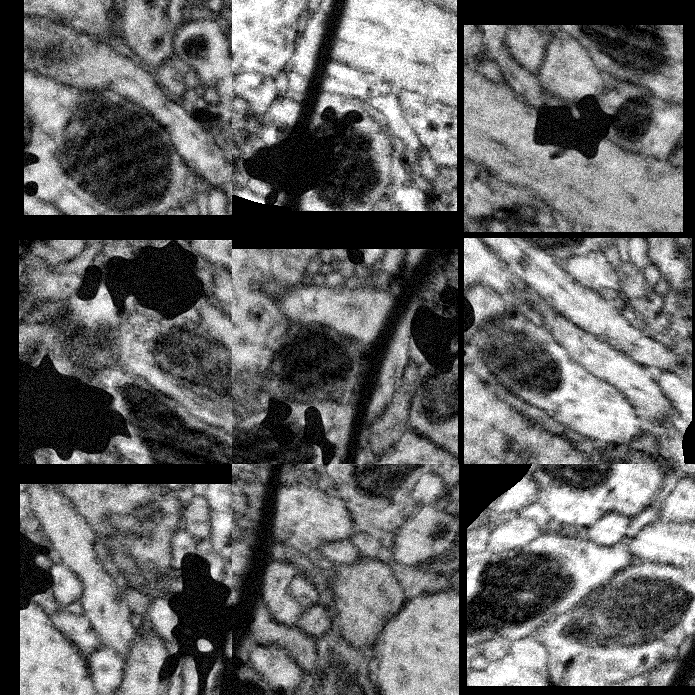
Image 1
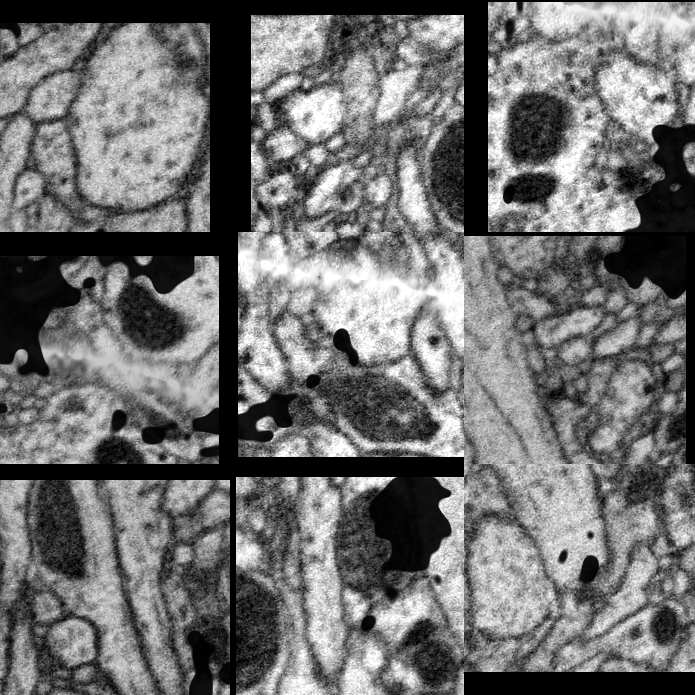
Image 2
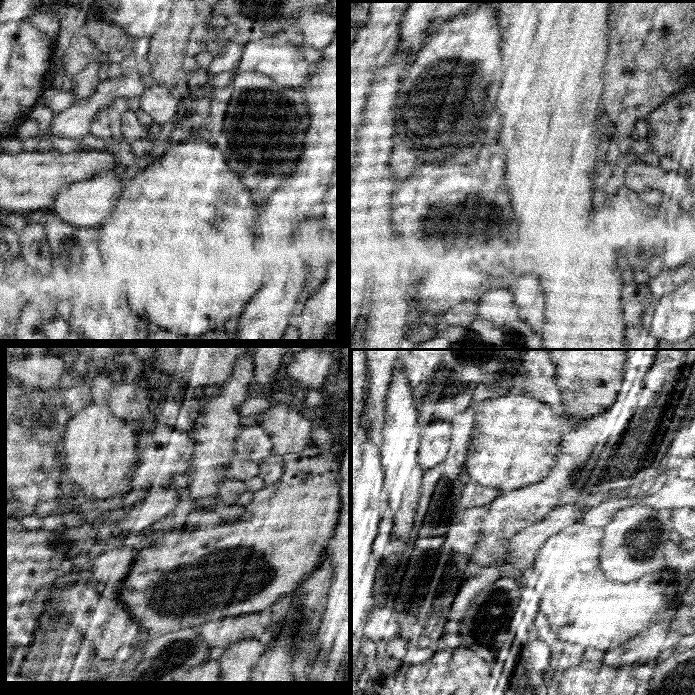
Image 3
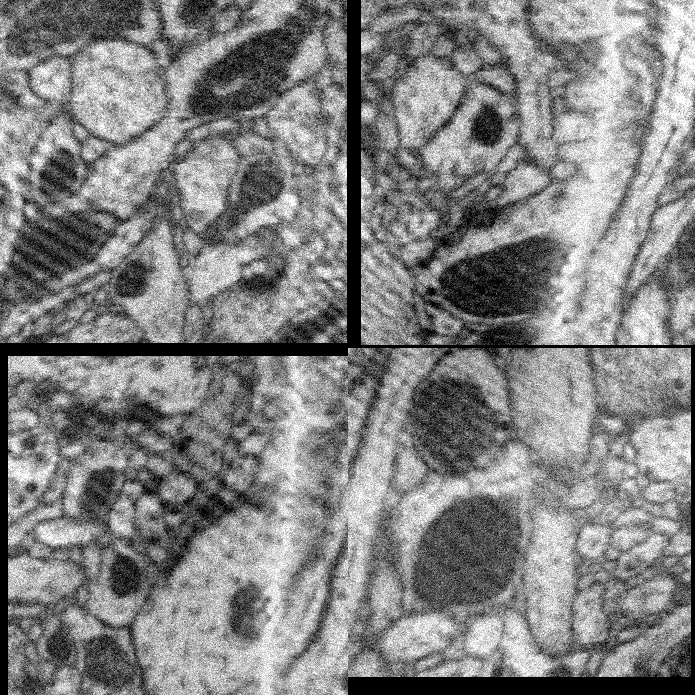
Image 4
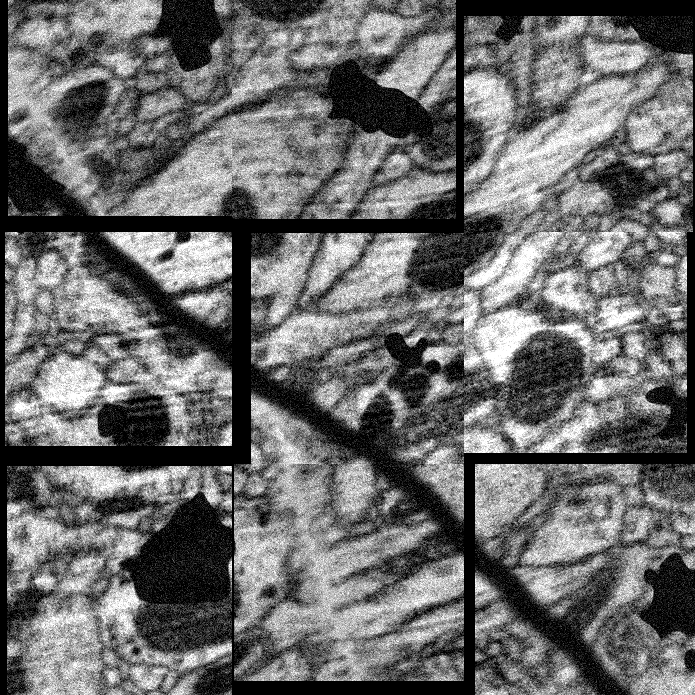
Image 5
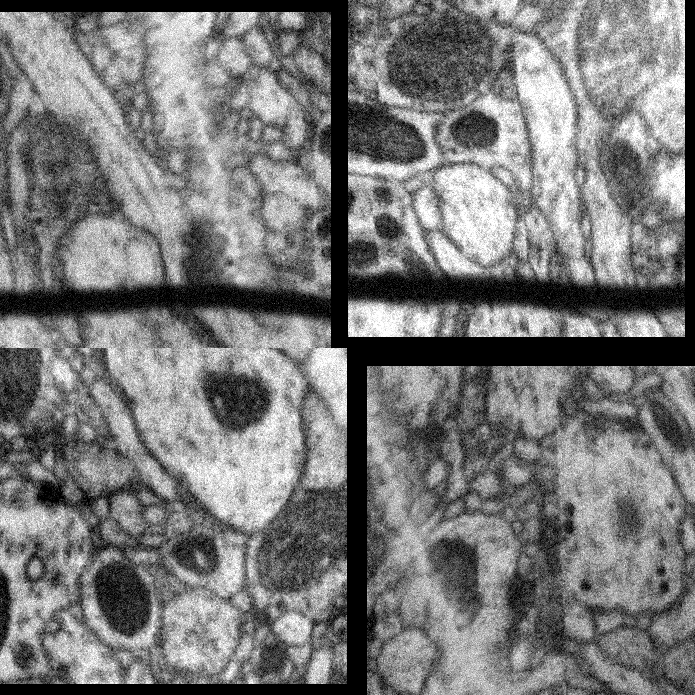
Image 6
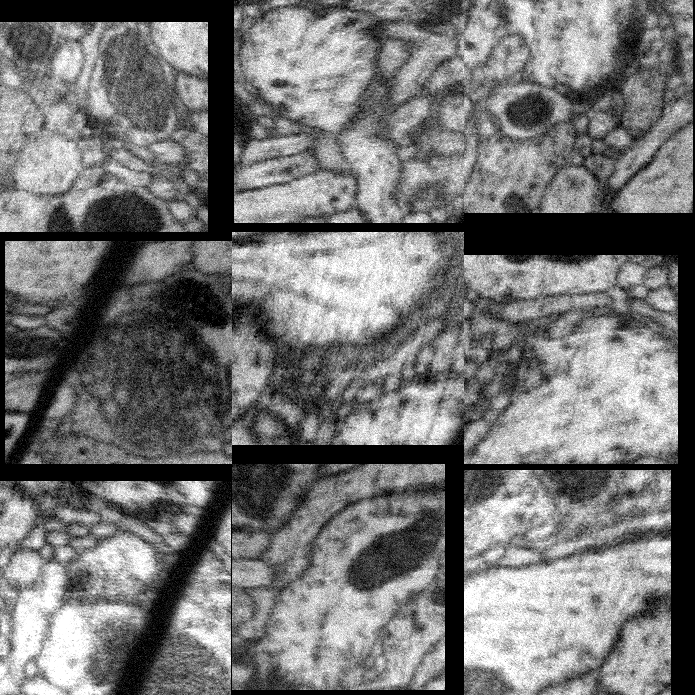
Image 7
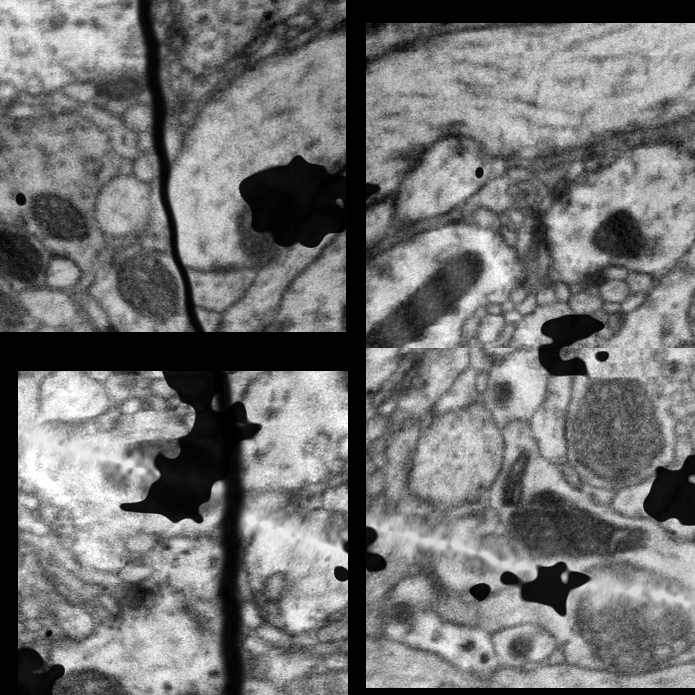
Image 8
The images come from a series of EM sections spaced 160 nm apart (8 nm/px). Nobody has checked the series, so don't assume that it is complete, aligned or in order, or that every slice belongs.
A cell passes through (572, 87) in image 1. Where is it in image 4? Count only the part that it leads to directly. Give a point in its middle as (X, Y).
(416, 638)

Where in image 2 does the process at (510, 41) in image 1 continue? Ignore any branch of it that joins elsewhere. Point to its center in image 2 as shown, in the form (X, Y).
(219, 507)

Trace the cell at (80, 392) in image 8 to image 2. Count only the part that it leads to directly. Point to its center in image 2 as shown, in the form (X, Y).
(644, 102)

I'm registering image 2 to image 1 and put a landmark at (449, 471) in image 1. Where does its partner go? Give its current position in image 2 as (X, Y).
(516, 59)

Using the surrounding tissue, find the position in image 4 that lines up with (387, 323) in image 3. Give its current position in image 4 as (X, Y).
(369, 668)

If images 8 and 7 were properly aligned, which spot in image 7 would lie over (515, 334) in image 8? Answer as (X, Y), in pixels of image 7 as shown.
(54, 580)

